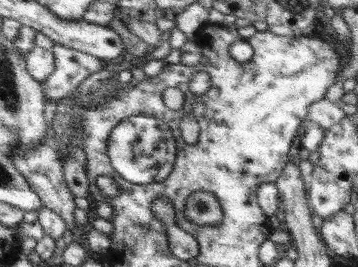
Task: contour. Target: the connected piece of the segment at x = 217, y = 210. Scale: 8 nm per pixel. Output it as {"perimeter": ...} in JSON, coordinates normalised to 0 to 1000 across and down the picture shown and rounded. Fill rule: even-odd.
{"perimeter":[[[542,715],[520,749],[517,824],[553,843],[617,835],[623,787],[615,753],[592,715]]]}

